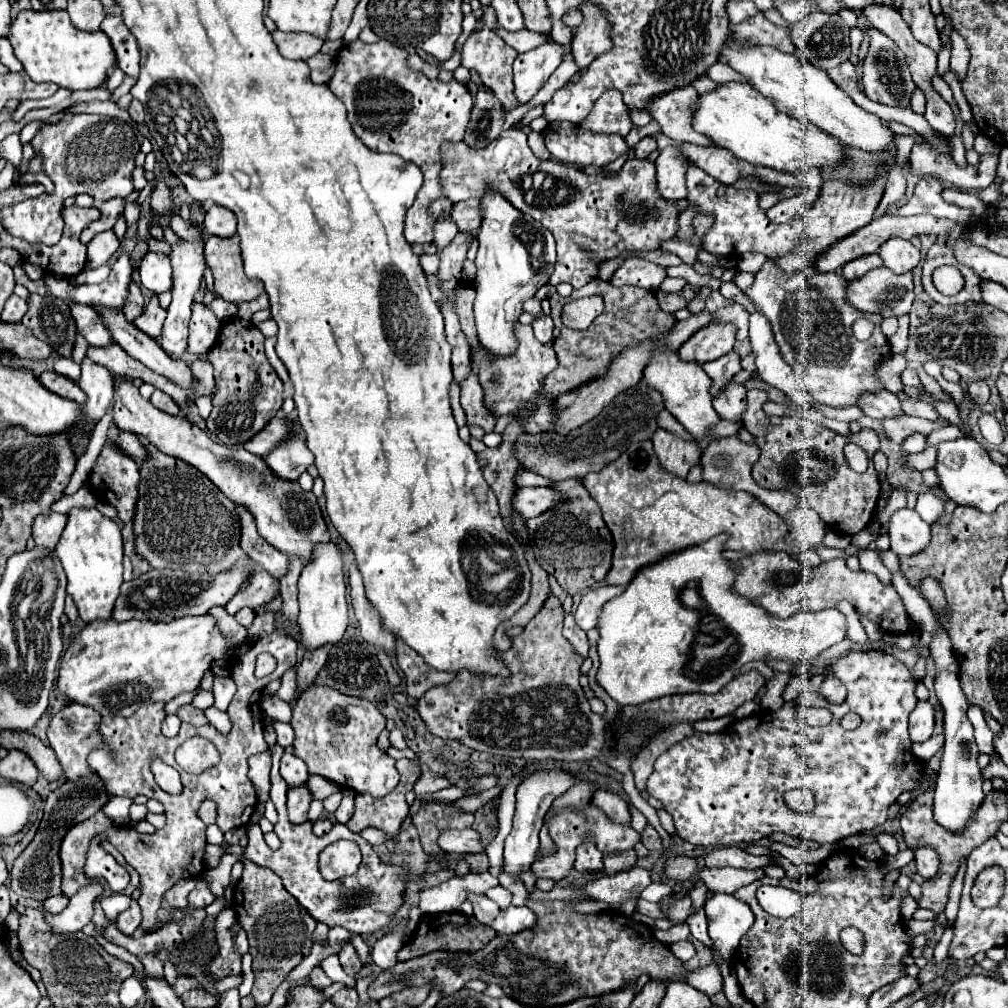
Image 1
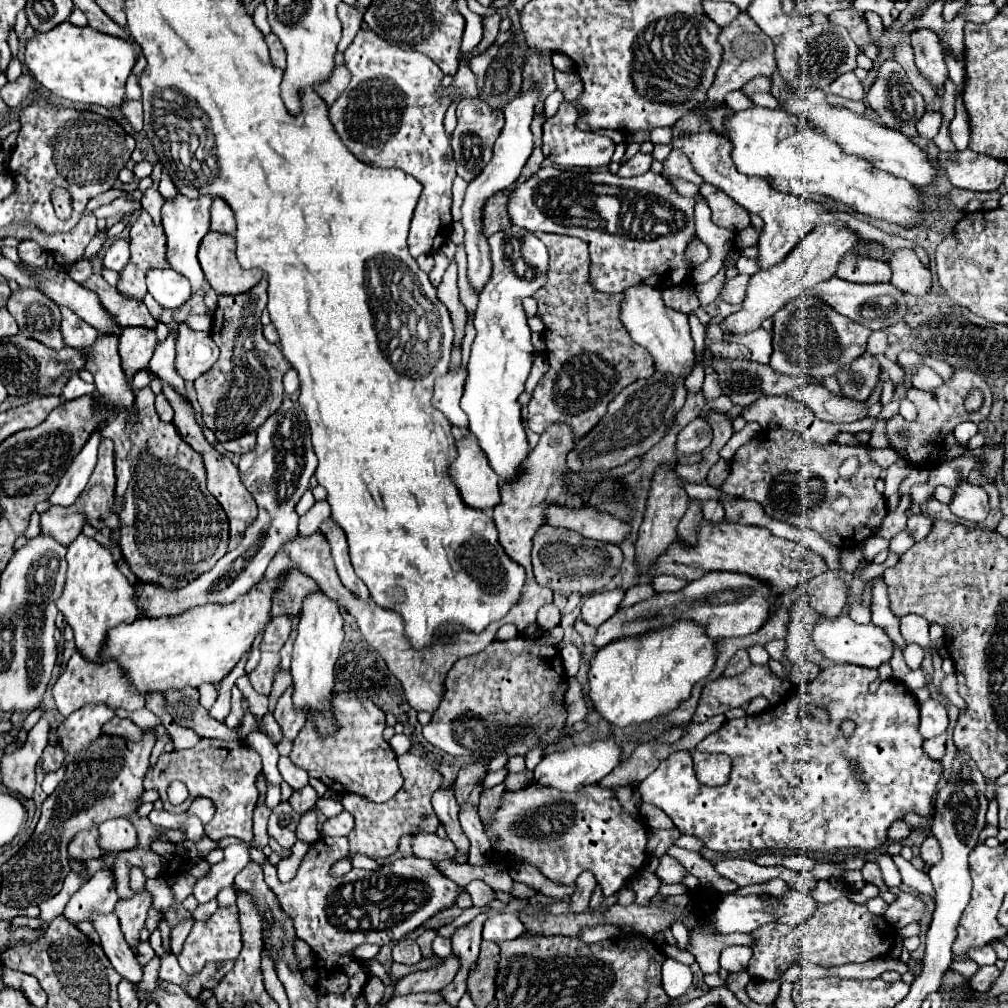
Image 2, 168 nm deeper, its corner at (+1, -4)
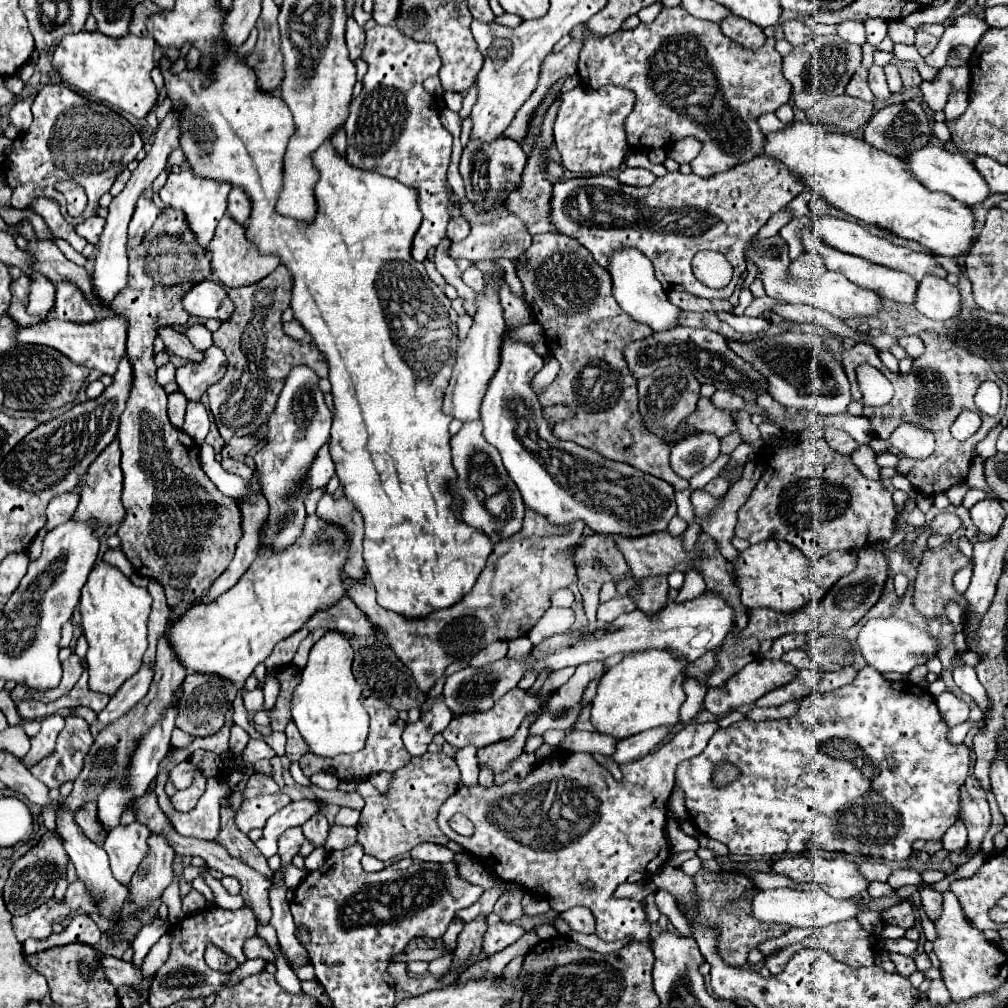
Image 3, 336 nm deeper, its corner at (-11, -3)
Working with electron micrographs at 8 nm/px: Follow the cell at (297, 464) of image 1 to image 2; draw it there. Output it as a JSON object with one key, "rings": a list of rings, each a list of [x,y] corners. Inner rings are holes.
{"rings":[[[283,397],[277,413],[265,419],[265,423],[255,431],[257,443],[251,451],[241,455],[239,473],[241,483],[255,497],[259,515],[253,525],[245,529],[243,541],[235,551],[229,551],[217,561],[217,565],[191,581],[183,589],[163,589],[157,585],[141,583],[137,589],[137,607],[147,613],[147,617],[165,617],[173,613],[183,613],[185,609],[205,605],[205,603],[231,603],[245,595],[265,573],[269,561],[275,553],[297,535],[297,513],[295,505],[301,495],[309,489],[309,479],[315,473],[317,457],[311,449],[311,429],[305,411],[291,397]]]}

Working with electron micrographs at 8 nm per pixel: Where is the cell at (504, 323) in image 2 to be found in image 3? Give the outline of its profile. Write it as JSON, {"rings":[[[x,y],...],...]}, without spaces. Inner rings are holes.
{"rings":[[[507,326],[503,334],[501,346],[501,362],[499,370],[491,378],[487,392],[481,402],[481,422],[483,422],[483,436],[489,444],[493,444],[501,458],[503,466],[507,468],[511,480],[517,484],[523,502],[527,508],[533,508],[547,516],[555,524],[571,524],[575,520],[583,520],[593,532],[609,536],[609,534],[623,534],[623,536],[641,536],[665,530],[669,520],[677,514],[673,486],[665,480],[659,480],[651,474],[643,474],[641,470],[609,460],[589,448],[583,448],[575,442],[565,442],[553,438],[547,422],[543,420],[543,408],[537,400],[537,394],[531,390],[533,376],[543,368],[543,356],[539,356],[533,348],[533,342],[521,342],[511,336],[517,326]]]}

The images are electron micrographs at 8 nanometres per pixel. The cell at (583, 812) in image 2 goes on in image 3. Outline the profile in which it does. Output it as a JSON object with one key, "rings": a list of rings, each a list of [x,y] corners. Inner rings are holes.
{"rings":[[[687,722],[687,726],[677,730],[655,752],[633,764],[623,764],[621,772],[625,772],[625,782],[617,782],[605,766],[593,760],[591,754],[575,752],[573,756],[569,756],[569,760],[555,758],[535,766],[533,772],[519,782],[505,782],[503,786],[493,786],[489,790],[481,788],[479,784],[473,788],[459,788],[443,802],[437,824],[451,840],[459,842],[467,852],[481,858],[501,880],[515,882],[527,890],[545,896],[555,896],[561,902],[561,908],[555,908],[557,912],[569,910],[573,906],[583,906],[587,900],[587,908],[591,908],[591,912],[595,914],[597,936],[601,940],[647,940],[651,932],[651,922],[647,920],[643,904],[635,900],[615,900],[613,892],[619,884],[625,882],[651,880],[653,874],[657,874],[657,870],[669,860],[671,848],[665,840],[665,806],[675,784],[675,768],[679,762],[701,754],[709,738],[717,730],[717,722]],[[453,812],[459,812],[471,820],[473,836],[465,838],[451,830],[449,818],[453,816]],[[585,880],[595,882],[595,892],[587,890],[585,894]]]}

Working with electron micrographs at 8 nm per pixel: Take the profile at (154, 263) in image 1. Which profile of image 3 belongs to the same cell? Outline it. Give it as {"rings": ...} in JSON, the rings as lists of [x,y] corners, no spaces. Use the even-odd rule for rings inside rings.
{"rings":[[[201,280],[193,284],[183,294],[181,302],[189,314],[195,314],[199,318],[219,318],[225,322],[233,314],[233,302],[229,300],[223,286],[213,280]]]}

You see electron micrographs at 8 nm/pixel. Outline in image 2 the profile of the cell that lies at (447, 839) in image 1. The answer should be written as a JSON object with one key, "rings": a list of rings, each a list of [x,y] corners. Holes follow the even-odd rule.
{"rings":[[[419,833],[417,837],[413,837],[413,855],[431,861],[445,861],[455,855],[455,845],[449,839],[441,839],[429,833]]]}

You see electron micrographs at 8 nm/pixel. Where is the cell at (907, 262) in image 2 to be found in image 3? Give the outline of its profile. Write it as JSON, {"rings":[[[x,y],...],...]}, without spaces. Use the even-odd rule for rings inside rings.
{"rings":[[[927,274],[917,286],[915,308],[931,320],[947,320],[959,314],[959,290],[945,278]]]}

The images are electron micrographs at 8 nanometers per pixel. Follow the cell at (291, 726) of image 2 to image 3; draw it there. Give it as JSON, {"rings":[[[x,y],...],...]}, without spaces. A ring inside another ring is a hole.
{"rings":[[[293,722],[287,724],[285,734],[287,734],[287,756],[291,758],[291,762],[295,762],[307,752],[305,740],[303,740],[303,736],[299,734],[299,730],[297,730],[297,726]]]}

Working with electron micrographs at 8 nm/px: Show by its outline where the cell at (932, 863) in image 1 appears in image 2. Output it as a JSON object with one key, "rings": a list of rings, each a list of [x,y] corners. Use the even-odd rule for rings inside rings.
{"rings":[[[927,837],[921,845],[921,859],[927,863],[927,865],[935,865],[939,859],[941,859],[941,845],[937,841],[937,837]]]}

